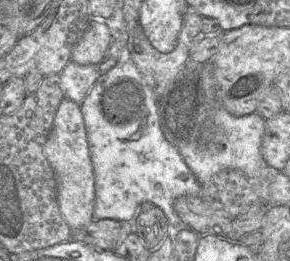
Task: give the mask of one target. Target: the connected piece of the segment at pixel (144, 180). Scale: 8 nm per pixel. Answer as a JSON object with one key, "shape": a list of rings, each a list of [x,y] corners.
{"shape":[[[129,51],[111,70],[97,78],[81,105],[81,111],[95,177],[93,220],[112,219],[133,224],[142,203],[151,202],[165,214],[169,235],[174,240],[177,233],[187,227],[174,210],[175,199],[200,196],[202,185],[179,150],[164,137],[158,117],[158,96],[131,60]]]}

